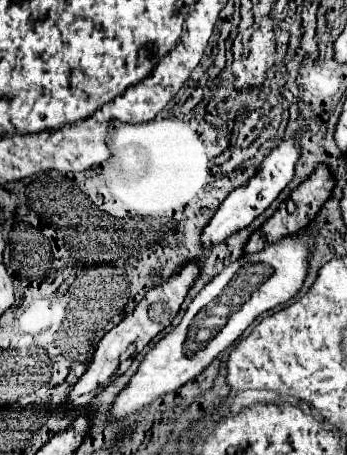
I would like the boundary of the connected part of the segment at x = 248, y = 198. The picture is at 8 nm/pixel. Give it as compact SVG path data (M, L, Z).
M284 139L280 141L278 147L272 149L272 153L264 159L264 163L258 167L256 175L250 177L250 181L238 189L234 189L224 201L222 205L218 207L216 215L210 219L210 223L202 229L202 243L206 249L226 241L230 235L234 235L236 231L248 227L258 215L262 215L268 205L278 197L278 193L290 183L290 179L294 177L294 165L298 161L298 155L300 155L300 149L298 149L298 143L292 141L292 139Z

